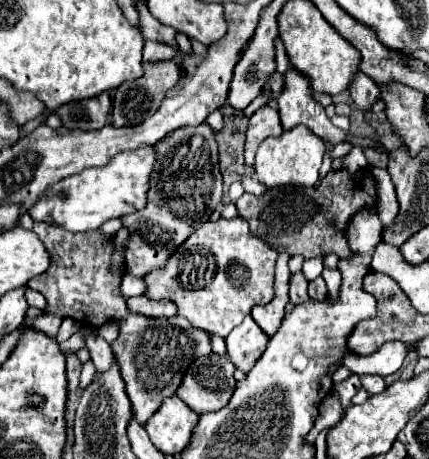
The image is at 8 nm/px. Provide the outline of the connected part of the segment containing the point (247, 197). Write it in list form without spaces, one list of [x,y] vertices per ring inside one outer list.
[[[338,169],[330,171],[318,187],[274,187],[266,189],[260,197],[244,193],[236,201],[240,217],[248,221],[252,235],[260,237],[278,253],[288,253],[290,257],[302,255],[304,259],[326,257],[330,253],[338,259],[350,257],[352,251],[346,239],[346,227],[358,211],[376,209],[376,205],[376,181],[366,169],[358,173]]]

